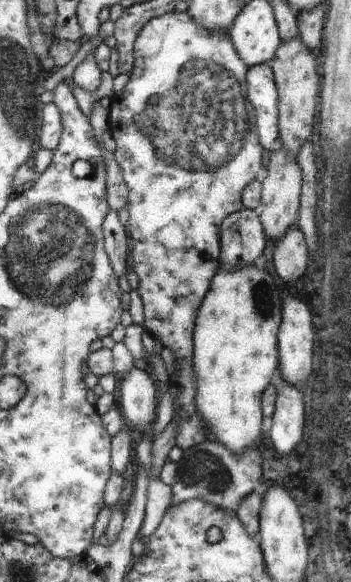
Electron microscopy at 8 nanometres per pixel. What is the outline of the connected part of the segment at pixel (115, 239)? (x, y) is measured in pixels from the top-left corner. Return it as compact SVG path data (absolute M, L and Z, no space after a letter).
M110 209L102 227L105 250L111 261L113 274L117 277L129 273L130 241L126 228L121 224L119 214Z

